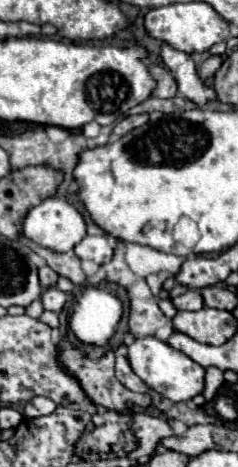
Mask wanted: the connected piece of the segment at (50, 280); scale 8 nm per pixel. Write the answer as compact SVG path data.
M42 265L40 267L40 285L44 289L48 289L48 287L56 285L56 281L58 281L58 273L54 269L50 269L48 265Z

